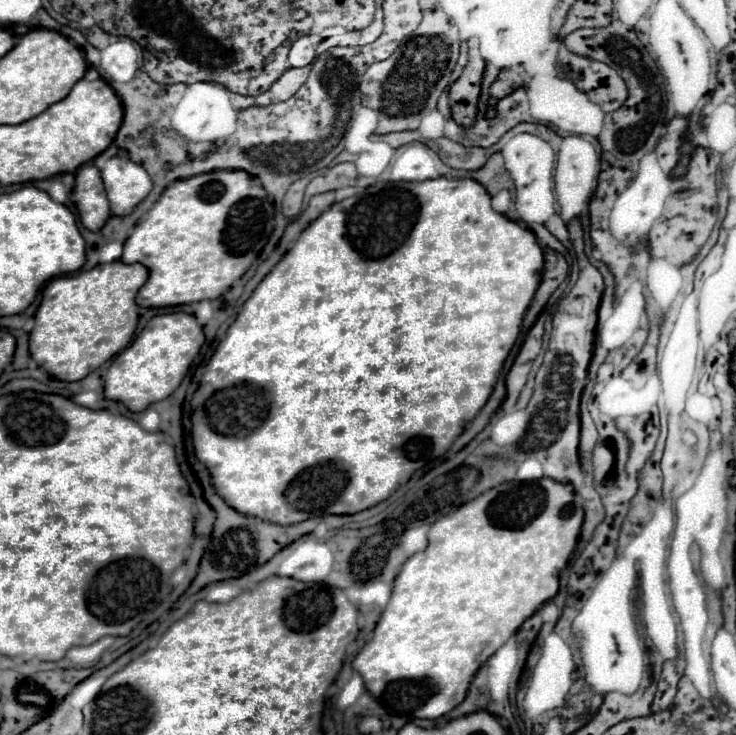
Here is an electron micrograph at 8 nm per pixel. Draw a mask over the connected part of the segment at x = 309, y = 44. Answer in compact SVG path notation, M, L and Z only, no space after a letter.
M300 37L288 55L288 65L290 67L306 67L314 63L316 59L316 43L310 37Z

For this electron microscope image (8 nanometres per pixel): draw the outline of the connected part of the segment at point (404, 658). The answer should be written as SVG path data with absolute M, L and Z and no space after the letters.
M540 479L540 481L528 481L528 483L502 483L498 487L492 487L490 491L482 493L480 497L472 499L470 503L464 503L462 507L458 507L456 511L442 515L436 523L430 525L428 531L428 547L422 553L412 555L404 565L402 571L398 573L396 581L394 581L394 591L392 591L392 599L386 605L384 613L378 619L378 625L374 629L374 639L370 643L364 645L364 649L356 655L356 659L352 661L352 667L362 675L366 689L384 705L384 709L392 715L400 715L406 719L438 719L444 713L452 711L454 707L458 707L468 693L470 681L474 679L476 671L492 657L492 653L496 653L496 649L500 649L500 645L504 645L516 631L518 627L548 599L558 595L560 589L560 571L566 567L570 555L576 549L578 537L580 537L580 529L584 523L584 509L576 503L576 495L574 491L554 479Z

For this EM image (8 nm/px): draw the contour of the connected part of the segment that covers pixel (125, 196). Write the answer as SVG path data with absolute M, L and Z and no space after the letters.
M120 157L108 159L102 179L114 215L130 215L152 189L150 175L140 165L122 161Z

